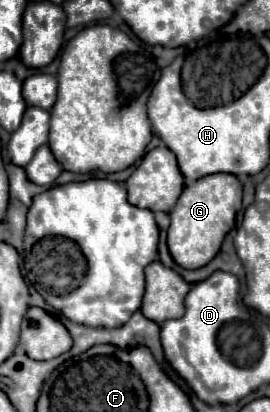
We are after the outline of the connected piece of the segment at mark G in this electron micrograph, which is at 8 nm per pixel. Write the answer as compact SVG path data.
M216 173L196 181L196 187L188 185L182 191L182 197L178 199L174 211L170 211L172 223L168 229L168 247L174 261L184 269L200 269L208 261L212 261L214 255L220 251L224 235L235 226L237 215L244 215L243 206L236 213L240 205L242 185L234 175Z

